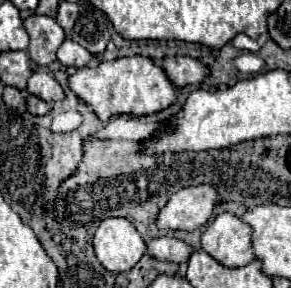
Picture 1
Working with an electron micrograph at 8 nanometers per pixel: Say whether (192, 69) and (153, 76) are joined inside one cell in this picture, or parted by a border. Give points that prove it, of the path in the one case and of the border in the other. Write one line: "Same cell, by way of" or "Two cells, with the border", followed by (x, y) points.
Two cells, with the border (160, 62), (160, 64), (162, 65), (162, 70), (166, 73), (166, 76), (168, 76), (170, 82), (176, 88)

